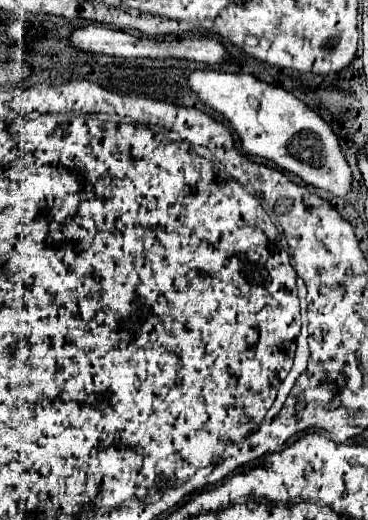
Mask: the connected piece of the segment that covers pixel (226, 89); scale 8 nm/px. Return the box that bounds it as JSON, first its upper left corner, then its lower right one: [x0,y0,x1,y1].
[187,70,351,198]

